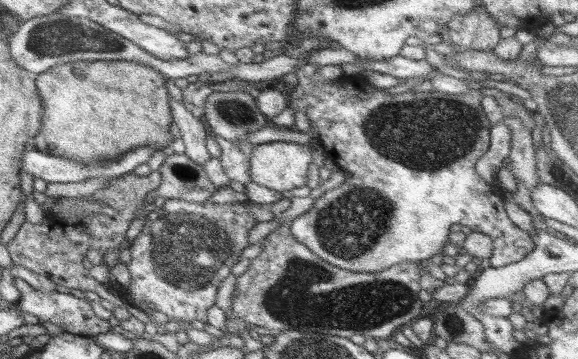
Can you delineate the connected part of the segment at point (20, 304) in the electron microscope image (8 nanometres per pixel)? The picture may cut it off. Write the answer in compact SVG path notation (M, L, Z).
M17 281L16 286L21 292L21 297L19 297L19 300L16 302L16 308L19 311L37 316L41 322L52 322L72 335L89 337L108 332L112 328L108 320L103 320L95 314L87 299L76 298L71 294L61 294L61 292L41 294L41 292L32 290L31 286L27 286L25 282L21 281Z

